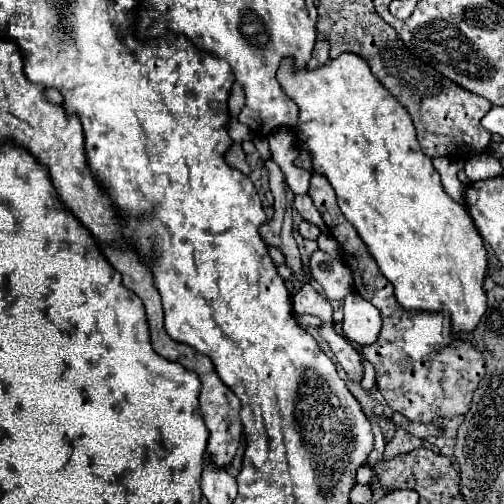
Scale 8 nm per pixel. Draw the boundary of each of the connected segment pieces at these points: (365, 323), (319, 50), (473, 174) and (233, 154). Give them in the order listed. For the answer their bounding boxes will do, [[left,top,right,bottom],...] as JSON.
[[343,292,381,346],[307,40,329,70],[465,154,503,182],[226,144,251,174]]

